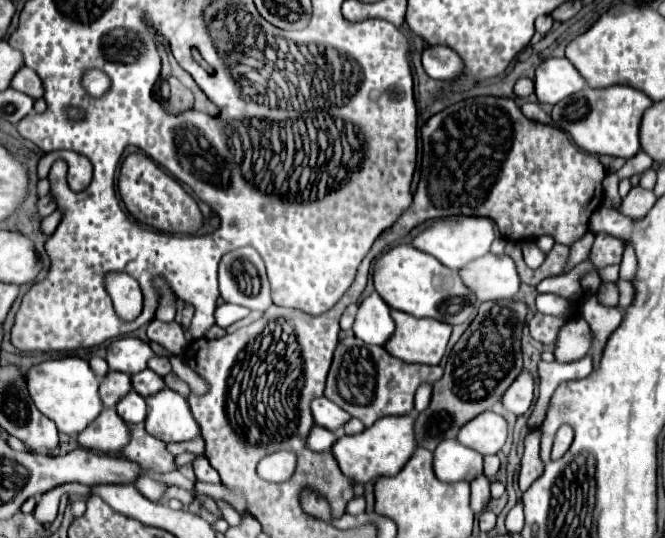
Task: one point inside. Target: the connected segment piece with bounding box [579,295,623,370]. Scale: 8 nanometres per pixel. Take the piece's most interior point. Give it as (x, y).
(603, 320)

